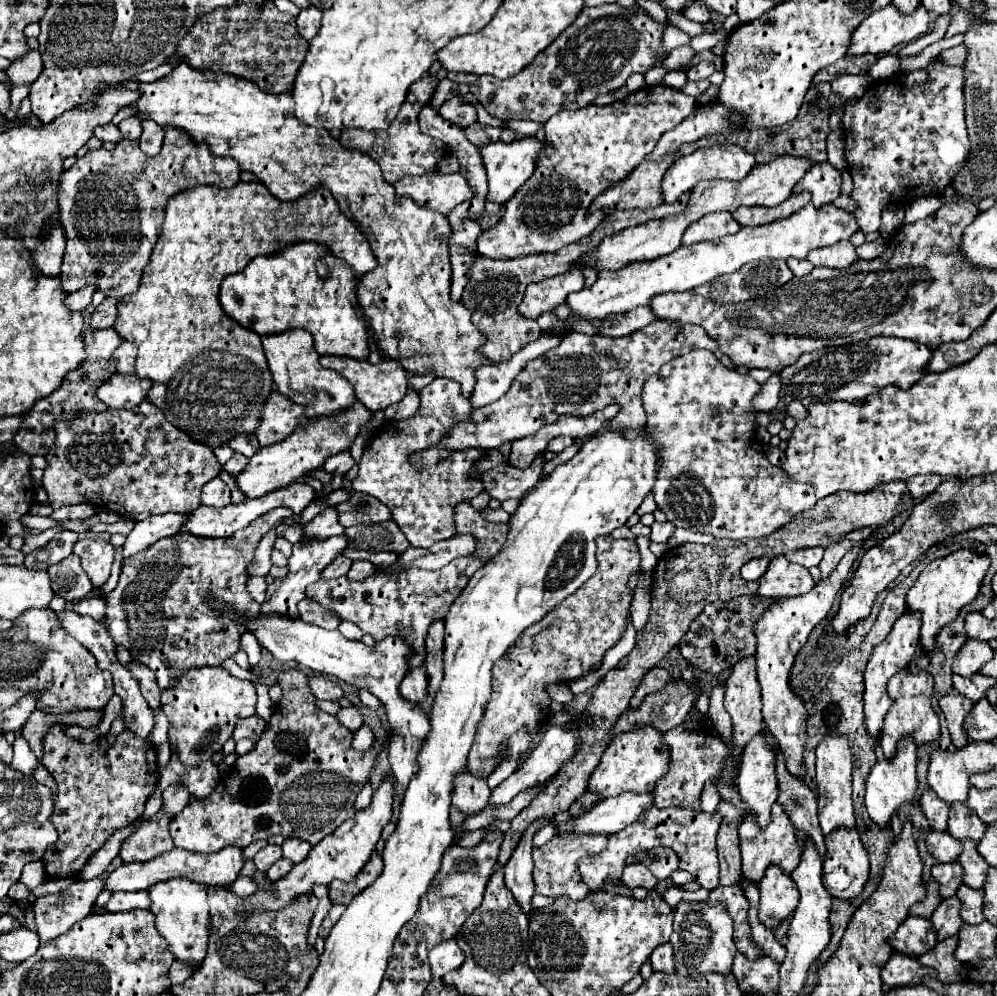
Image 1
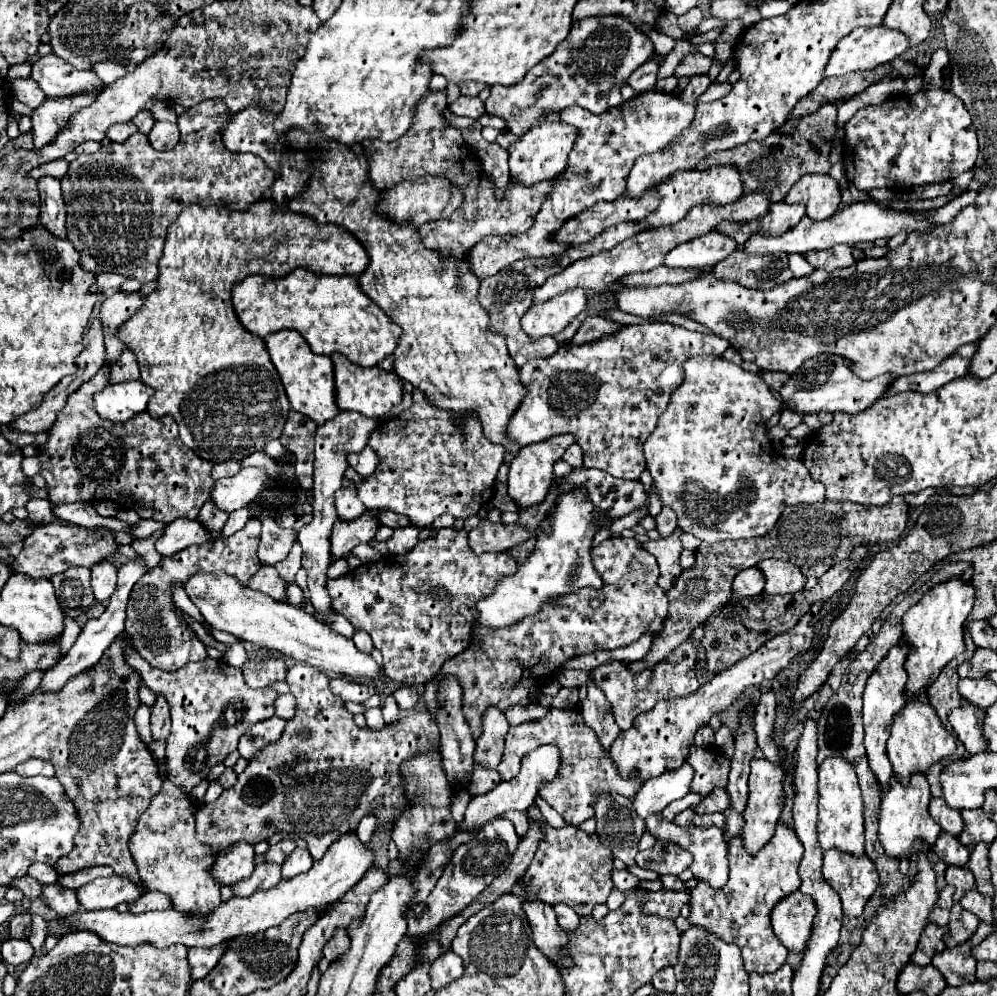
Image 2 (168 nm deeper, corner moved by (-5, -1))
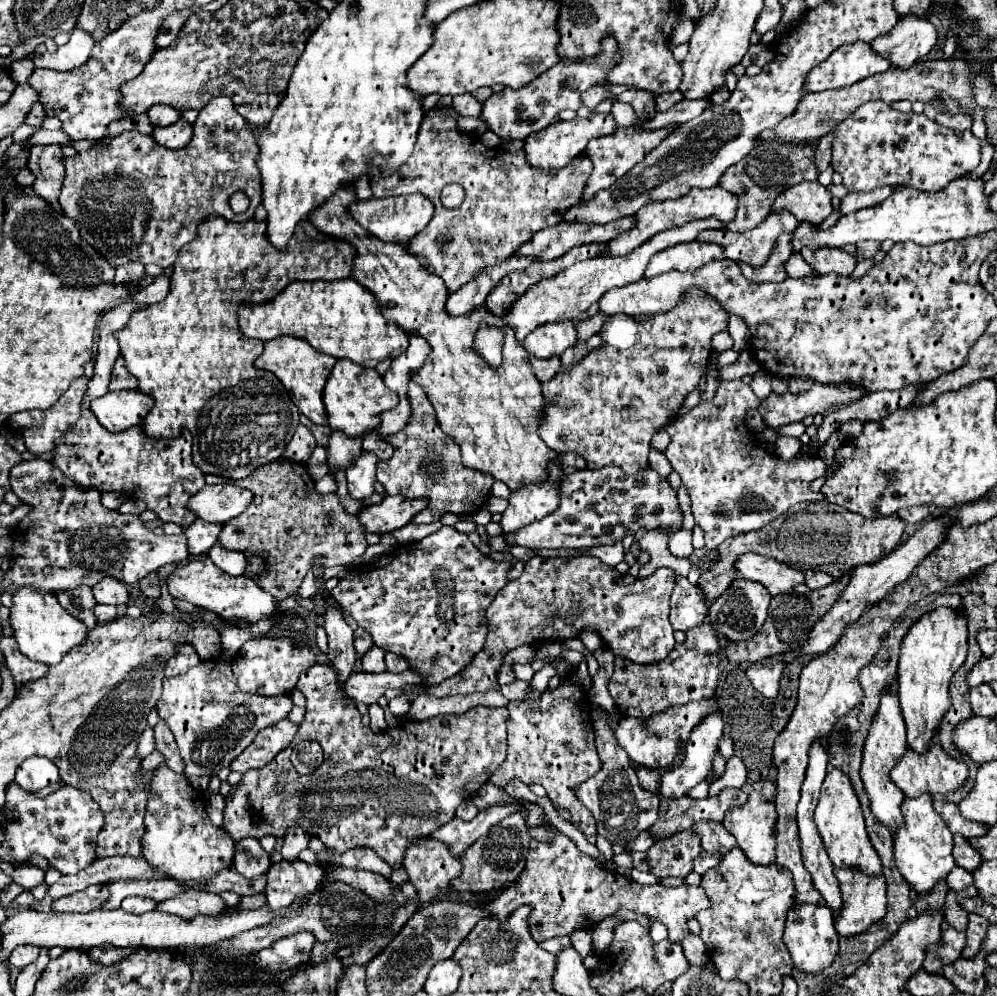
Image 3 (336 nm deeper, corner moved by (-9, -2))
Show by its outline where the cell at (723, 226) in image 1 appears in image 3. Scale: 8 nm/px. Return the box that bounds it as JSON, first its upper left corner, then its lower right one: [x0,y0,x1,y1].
[644,241,724,279]

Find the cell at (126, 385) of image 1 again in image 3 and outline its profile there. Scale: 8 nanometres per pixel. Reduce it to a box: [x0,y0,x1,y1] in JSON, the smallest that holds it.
[90,391,154,433]

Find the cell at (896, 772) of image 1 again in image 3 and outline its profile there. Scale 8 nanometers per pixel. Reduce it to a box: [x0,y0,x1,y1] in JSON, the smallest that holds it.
[894,795,956,897]

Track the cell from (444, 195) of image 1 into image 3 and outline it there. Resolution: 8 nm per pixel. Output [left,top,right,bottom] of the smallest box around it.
[348,193,432,245]

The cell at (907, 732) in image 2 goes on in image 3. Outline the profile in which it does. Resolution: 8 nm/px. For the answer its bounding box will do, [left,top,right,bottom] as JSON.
[890,743,968,799]

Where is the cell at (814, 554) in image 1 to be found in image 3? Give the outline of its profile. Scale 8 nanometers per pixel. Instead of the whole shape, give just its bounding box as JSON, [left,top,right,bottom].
[803,569,833,589]

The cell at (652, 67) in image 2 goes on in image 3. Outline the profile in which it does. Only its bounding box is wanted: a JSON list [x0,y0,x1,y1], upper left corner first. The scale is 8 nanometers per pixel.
[582,87,614,109]

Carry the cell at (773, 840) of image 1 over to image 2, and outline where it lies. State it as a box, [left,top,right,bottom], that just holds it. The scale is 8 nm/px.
[690,824,802,972]

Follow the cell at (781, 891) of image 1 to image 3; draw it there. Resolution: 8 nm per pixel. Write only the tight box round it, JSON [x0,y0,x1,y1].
[784,905,840,973]

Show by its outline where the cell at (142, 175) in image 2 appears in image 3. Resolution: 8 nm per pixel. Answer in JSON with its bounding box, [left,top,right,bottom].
[60,97,262,267]

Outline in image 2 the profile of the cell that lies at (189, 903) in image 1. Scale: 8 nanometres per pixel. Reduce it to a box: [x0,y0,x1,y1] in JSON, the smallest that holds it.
[128,780,222,922]

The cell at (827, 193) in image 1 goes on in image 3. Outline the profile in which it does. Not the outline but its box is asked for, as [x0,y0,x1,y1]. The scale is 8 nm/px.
[772,181,832,225]

